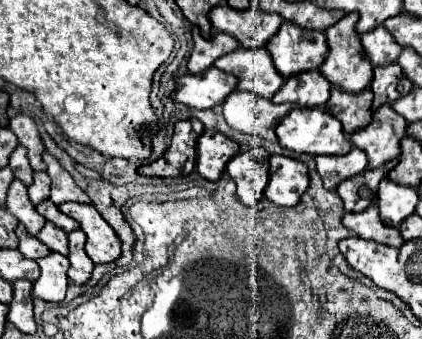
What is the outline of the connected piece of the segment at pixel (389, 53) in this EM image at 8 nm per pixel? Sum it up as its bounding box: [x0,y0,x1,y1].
[361,26,403,66]

